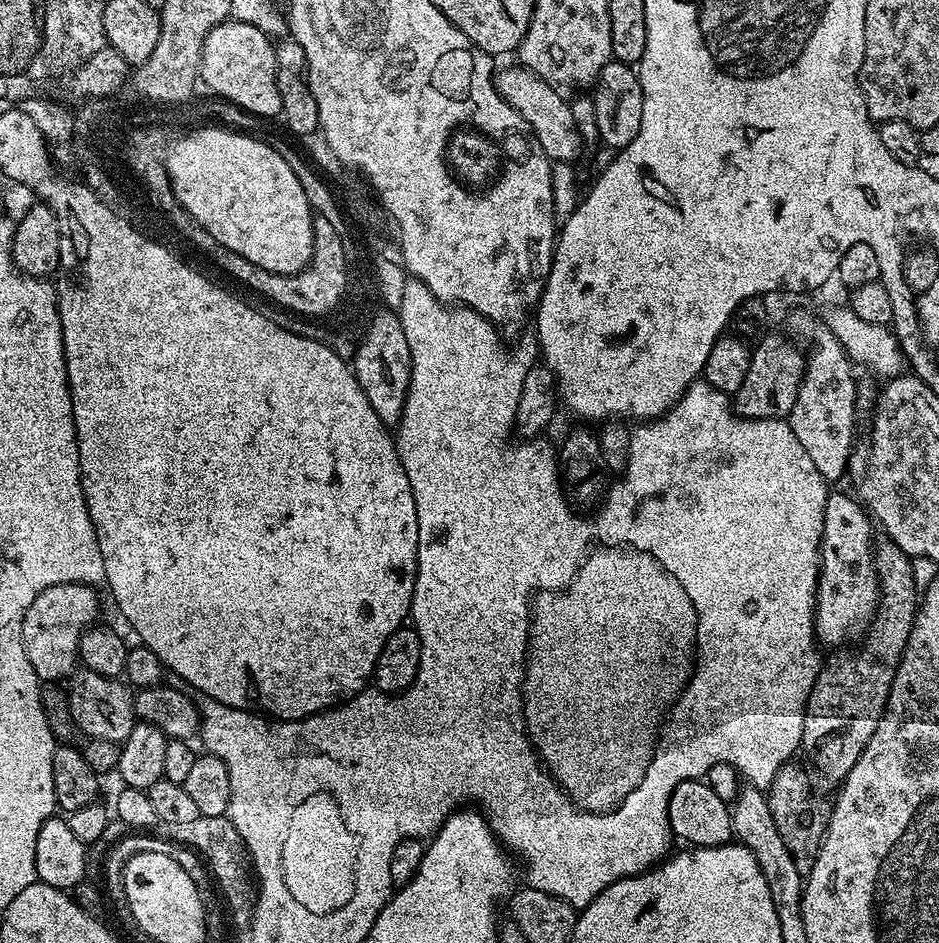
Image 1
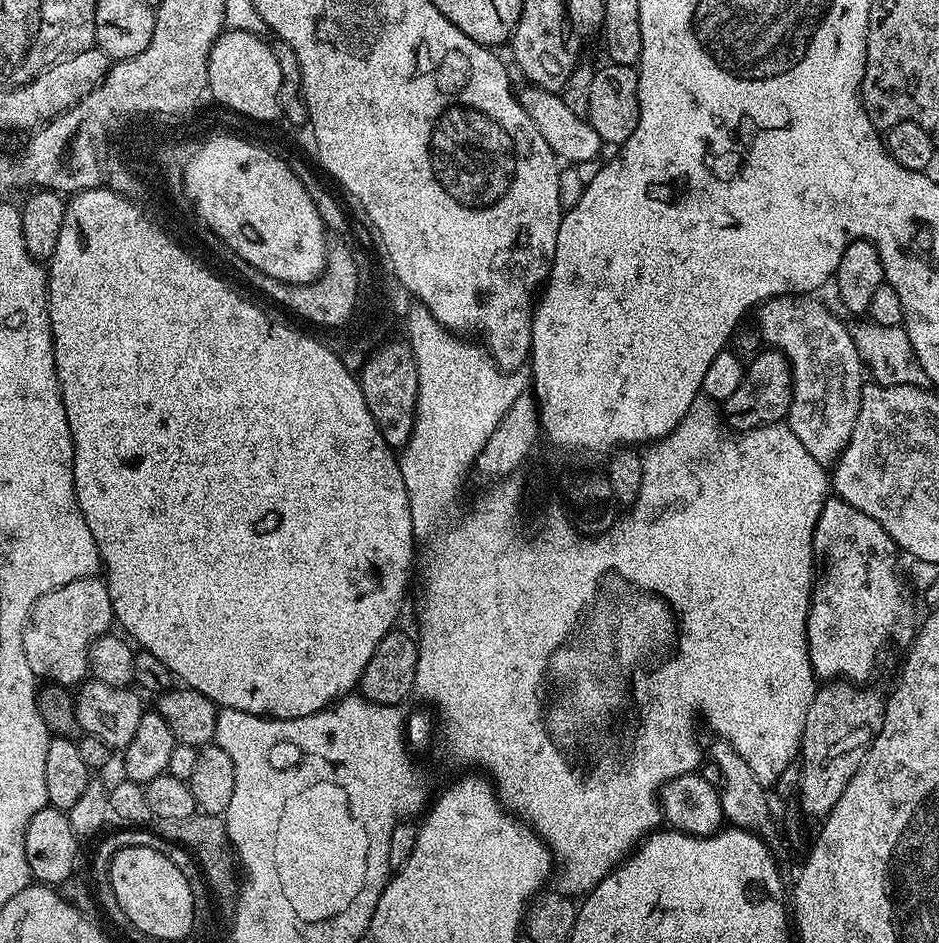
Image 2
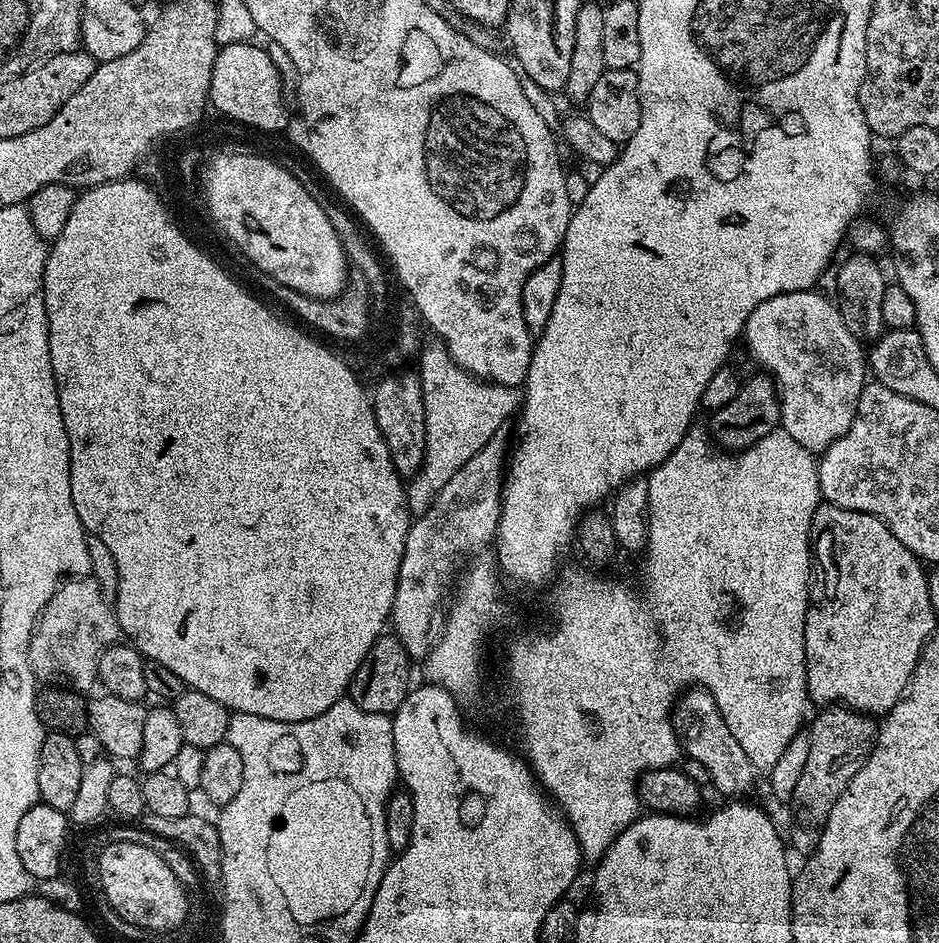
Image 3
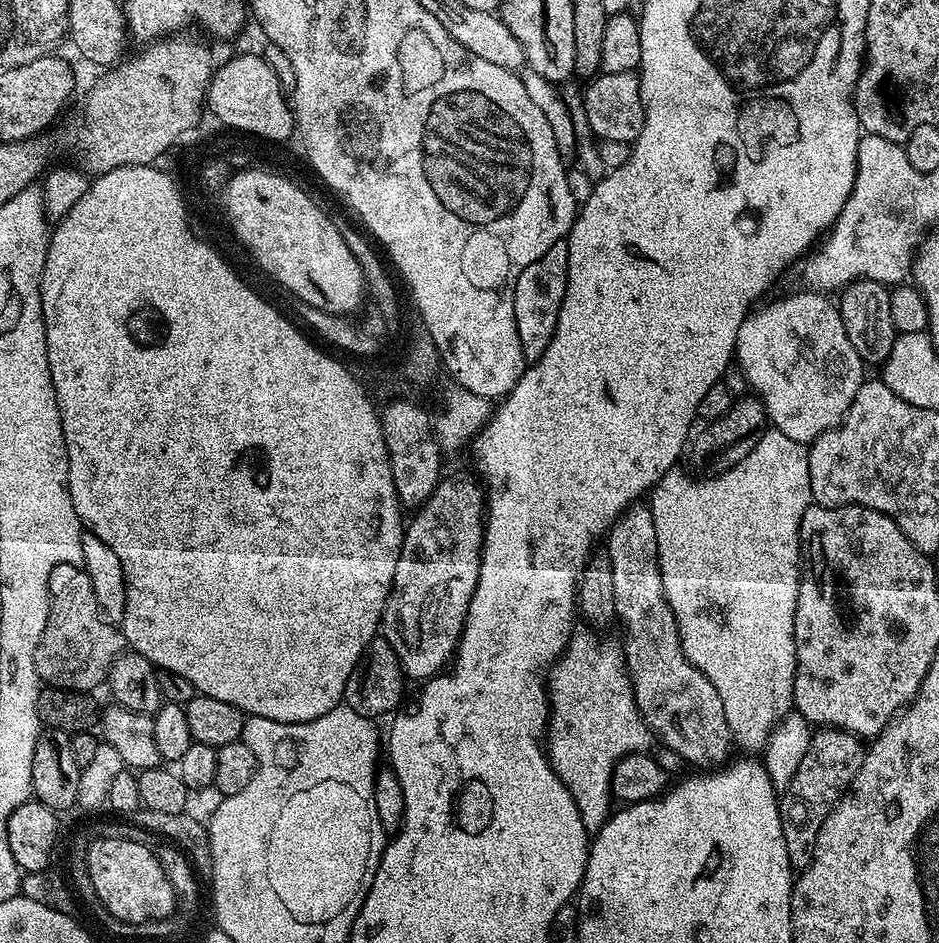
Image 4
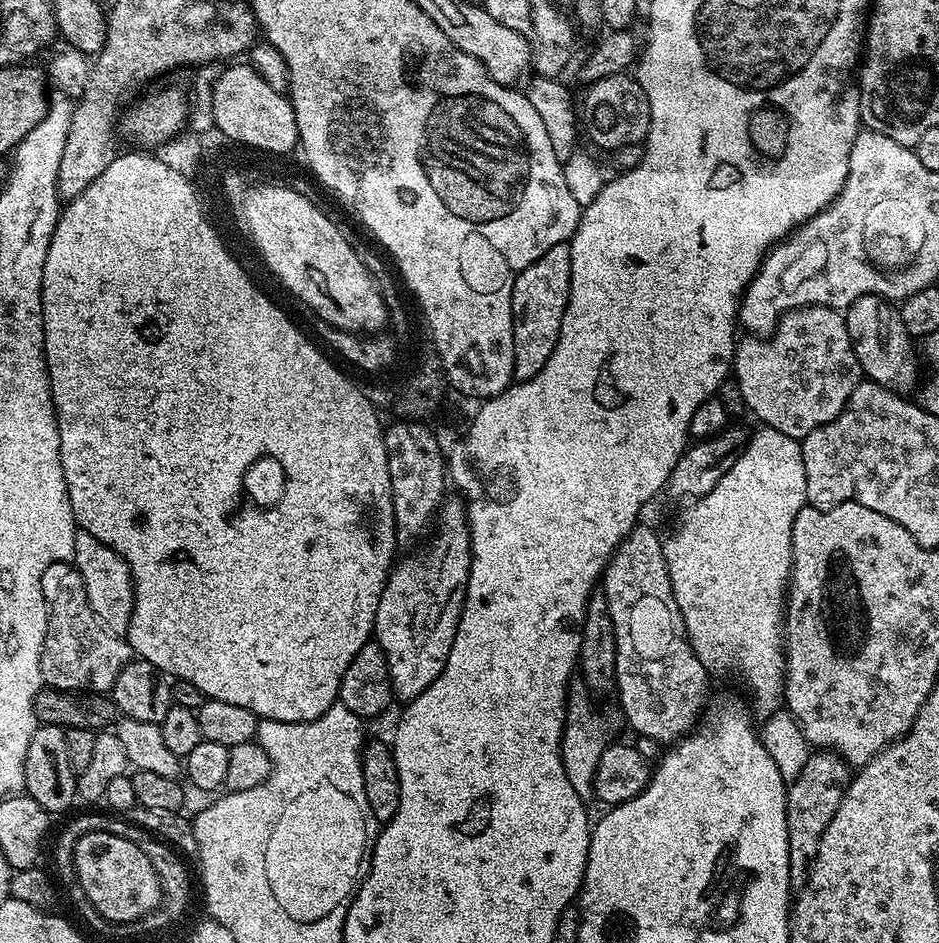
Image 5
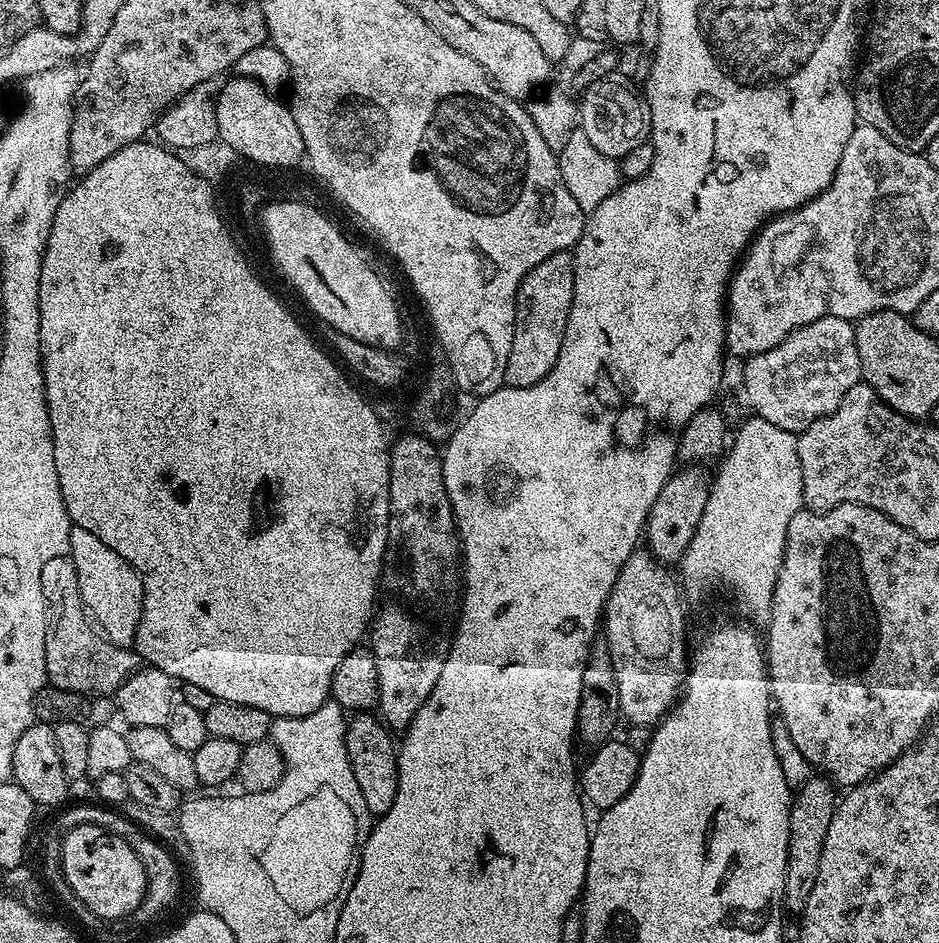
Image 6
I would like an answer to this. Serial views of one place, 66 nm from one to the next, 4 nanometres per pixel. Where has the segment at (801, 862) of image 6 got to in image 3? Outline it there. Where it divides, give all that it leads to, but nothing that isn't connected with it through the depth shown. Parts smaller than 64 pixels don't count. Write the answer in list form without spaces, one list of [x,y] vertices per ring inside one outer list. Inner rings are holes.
[[[828,706],[812,720],[812,729],[807,729],[809,753],[806,766],[803,767],[802,778],[798,779],[790,807],[792,807],[792,825],[786,828],[786,840],[793,853],[801,852],[807,858],[818,846],[822,830],[826,826],[826,818],[830,818],[830,810],[834,810],[834,802],[846,790],[850,778],[858,774],[861,761],[867,757],[876,739],[878,724],[871,715],[853,712],[843,706]]]

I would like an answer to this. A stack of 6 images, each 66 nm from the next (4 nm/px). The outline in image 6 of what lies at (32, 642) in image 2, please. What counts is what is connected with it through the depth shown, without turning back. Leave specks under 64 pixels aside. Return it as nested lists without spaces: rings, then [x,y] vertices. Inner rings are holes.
[[[69,555],[50,558],[40,575],[44,602],[48,605],[46,626],[47,683],[54,688],[112,696],[138,667],[138,656],[131,647],[114,645],[103,635],[92,633],[93,625],[81,604],[78,577]]]

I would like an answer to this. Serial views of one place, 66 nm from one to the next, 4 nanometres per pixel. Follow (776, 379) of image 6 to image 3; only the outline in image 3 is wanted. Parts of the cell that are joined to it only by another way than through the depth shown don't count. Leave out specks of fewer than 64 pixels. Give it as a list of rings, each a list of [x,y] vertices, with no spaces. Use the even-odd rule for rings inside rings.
[[[820,290],[778,294],[753,310],[744,324],[742,340],[748,343],[749,354],[764,367],[761,369],[776,381],[776,390],[780,394],[780,428],[790,434],[794,442],[819,454],[850,430],[850,422],[854,422],[858,410],[858,398],[866,383],[866,352],[860,349],[863,348],[861,341],[846,330],[839,308],[829,297],[827,300]]]

